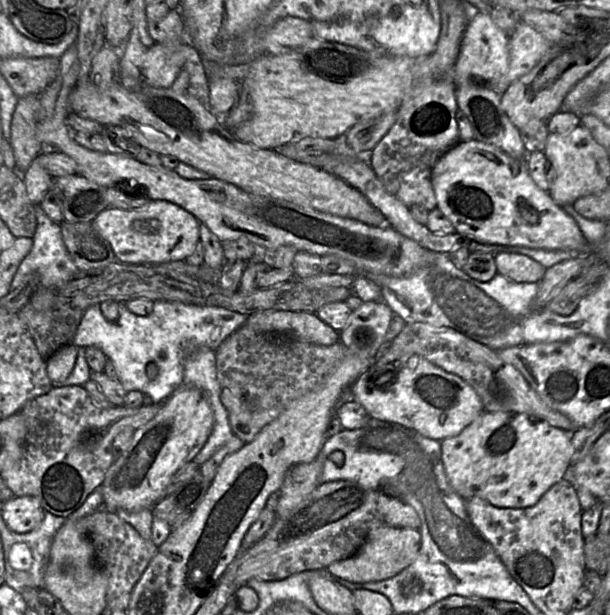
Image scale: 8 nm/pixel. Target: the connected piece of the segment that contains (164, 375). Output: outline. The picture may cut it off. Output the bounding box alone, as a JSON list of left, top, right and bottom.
[71,300,249,404]

